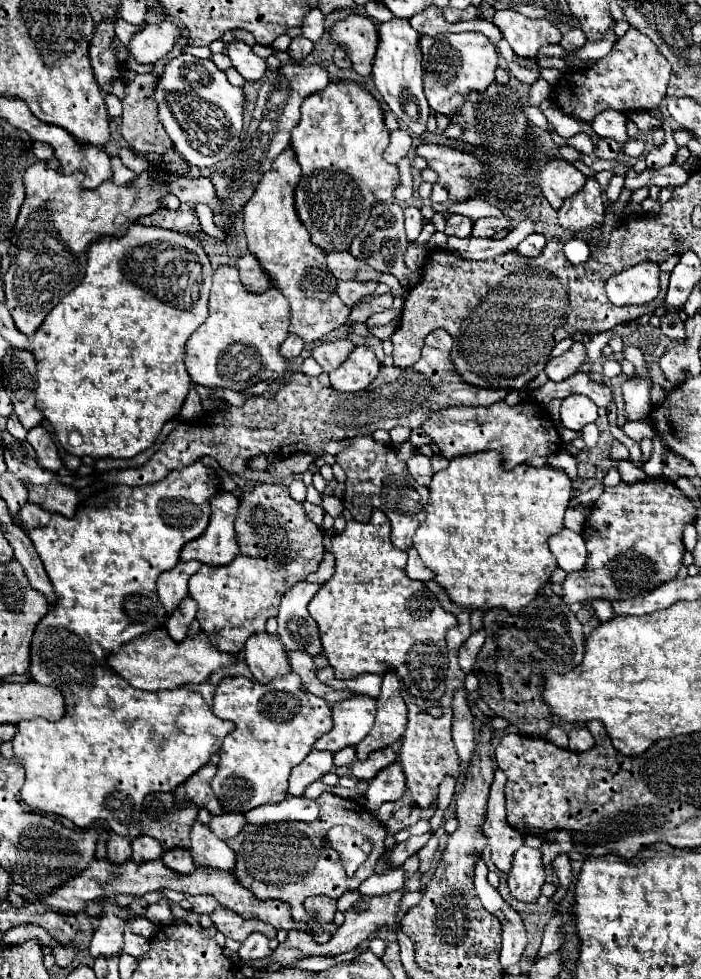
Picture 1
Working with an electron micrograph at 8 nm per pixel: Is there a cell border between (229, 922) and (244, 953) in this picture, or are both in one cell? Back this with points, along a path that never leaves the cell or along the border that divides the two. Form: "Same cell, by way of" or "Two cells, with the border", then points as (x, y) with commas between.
Two cells, with the border (241, 943), (249, 935), (256, 932), (264, 933), (270, 939)

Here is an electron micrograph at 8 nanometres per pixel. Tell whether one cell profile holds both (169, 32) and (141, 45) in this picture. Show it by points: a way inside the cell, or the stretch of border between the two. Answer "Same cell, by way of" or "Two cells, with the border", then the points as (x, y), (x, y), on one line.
Same cell, by way of (141, 40)

